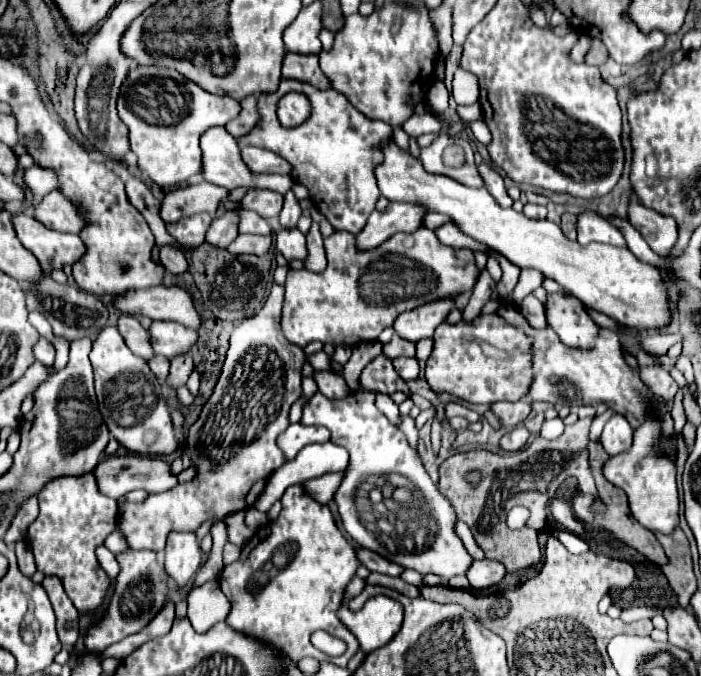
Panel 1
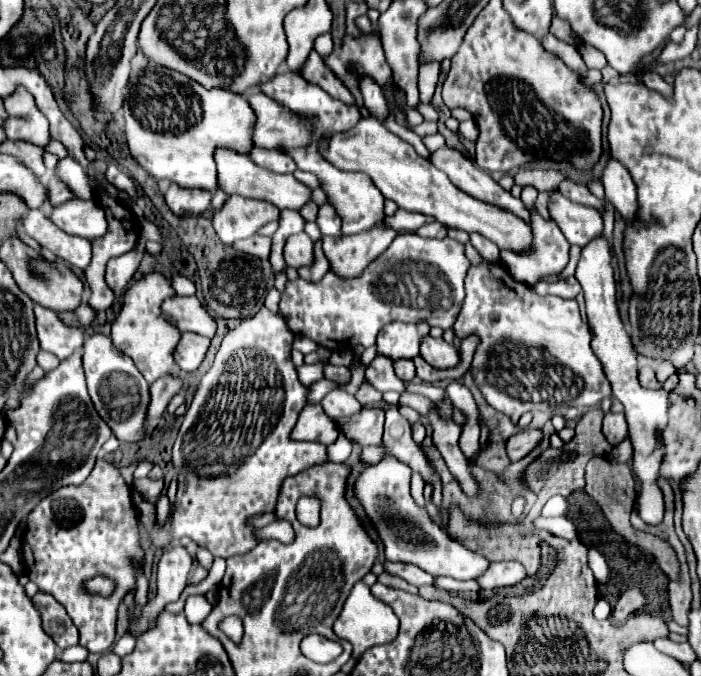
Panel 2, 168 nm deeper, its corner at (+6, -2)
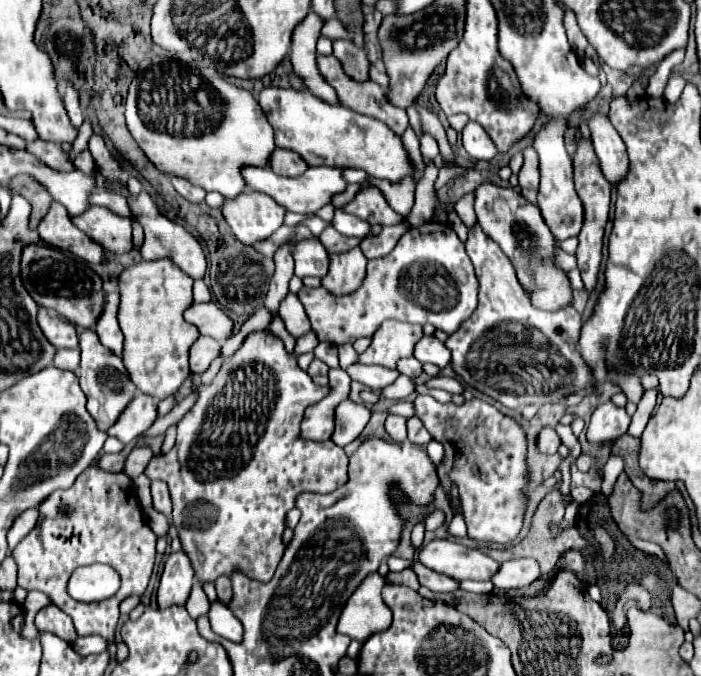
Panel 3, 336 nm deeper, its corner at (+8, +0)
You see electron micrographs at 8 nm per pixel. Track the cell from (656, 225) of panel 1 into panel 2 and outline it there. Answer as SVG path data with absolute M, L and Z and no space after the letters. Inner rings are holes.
M614 156L606 160L606 166L602 170L602 184L606 190L606 198L612 202L612 206L624 216L624 220L632 220L638 210L636 184L624 164L620 164L620 160L616 160Z

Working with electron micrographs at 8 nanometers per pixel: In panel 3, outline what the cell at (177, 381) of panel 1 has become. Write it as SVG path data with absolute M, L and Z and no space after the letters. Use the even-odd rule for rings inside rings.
M140 392L140 394L136 394L134 402L130 402L130 406L120 414L118 422L108 430L108 434L116 436L120 442L128 444L140 432L150 428L152 422L156 420L156 416L158 416L156 400L150 398L148 394Z

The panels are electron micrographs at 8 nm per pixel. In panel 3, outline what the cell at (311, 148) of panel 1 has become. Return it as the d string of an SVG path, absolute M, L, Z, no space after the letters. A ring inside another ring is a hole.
M368 180L362 184L360 192L354 196L354 200L348 204L350 214L358 216L360 220L368 222L370 226L380 224L380 226L392 226L392 224L400 224L404 222L404 218L400 214L394 214L394 210L390 210L386 198L382 198L382 192L368 184Z

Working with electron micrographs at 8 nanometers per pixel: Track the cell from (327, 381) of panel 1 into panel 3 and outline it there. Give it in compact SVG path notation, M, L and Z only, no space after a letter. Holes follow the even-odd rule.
M348 398L336 406L334 418L336 418L336 430L332 434L332 442L344 448L346 444L354 442L360 436L360 432L370 420L370 410L364 404L356 404Z

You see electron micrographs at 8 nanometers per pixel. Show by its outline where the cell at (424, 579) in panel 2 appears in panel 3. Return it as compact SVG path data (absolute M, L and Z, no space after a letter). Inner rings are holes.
M412 562L410 568L416 572L420 584L426 586L426 588L430 588L430 590L434 590L434 592L452 592L452 590L458 588L456 580L452 580L452 578L440 574L440 572L434 572L434 570L426 568L420 562Z

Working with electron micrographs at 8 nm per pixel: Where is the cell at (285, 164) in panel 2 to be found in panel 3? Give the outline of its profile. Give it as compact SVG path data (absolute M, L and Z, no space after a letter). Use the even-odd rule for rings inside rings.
M276 148L276 150L270 154L270 168L272 168L276 174L282 174L282 176L298 176L298 174L302 174L308 166L306 166L306 162L302 160L300 154L296 154L296 152L292 152L292 150Z

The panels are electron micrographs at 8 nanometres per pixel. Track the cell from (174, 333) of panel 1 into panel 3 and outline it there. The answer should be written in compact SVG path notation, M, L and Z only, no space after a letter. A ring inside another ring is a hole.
M198 336L198 340L190 346L190 354L188 354L190 370L194 374L202 374L218 354L220 354L218 340L214 340L210 336Z

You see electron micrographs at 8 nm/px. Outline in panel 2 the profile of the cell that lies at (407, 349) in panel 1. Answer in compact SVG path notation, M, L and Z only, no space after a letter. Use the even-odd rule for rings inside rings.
M376 356L370 366L366 368L366 380L372 388L376 388L378 392L404 392L404 382L396 376L394 368L392 368L392 360L386 356Z

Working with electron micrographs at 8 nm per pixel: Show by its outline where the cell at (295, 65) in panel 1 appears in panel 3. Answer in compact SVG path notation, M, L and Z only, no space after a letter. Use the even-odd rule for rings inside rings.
M318 56L316 62L322 78L336 90L336 96L344 106L354 112L382 120L398 136L406 130L406 112L398 106L392 106L386 98L386 92L376 82L354 82L344 74L342 66L338 66L338 60L334 56Z

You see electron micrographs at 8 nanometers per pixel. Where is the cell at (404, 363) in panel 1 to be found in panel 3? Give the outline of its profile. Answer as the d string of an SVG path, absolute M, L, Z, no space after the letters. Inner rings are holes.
M402 358L402 360L398 360L396 368L400 374L406 374L408 378L416 378L422 374L422 364L416 358Z

